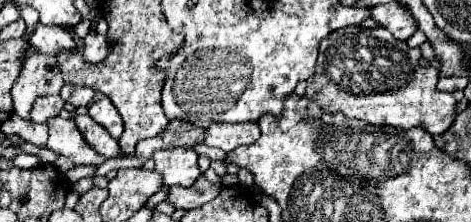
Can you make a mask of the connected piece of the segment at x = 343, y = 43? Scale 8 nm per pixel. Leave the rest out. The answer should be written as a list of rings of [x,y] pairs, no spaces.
[[[345,27],[331,33],[321,43],[321,63],[317,63],[315,75],[307,81],[307,97],[317,101],[321,109],[327,113],[345,113],[349,119],[361,119],[371,125],[391,125],[399,129],[425,127],[431,135],[445,133],[455,119],[455,99],[449,93],[437,91],[437,69],[435,67],[419,67],[417,59],[421,51],[409,47],[403,41],[397,41],[389,31],[377,27],[377,35],[367,35],[367,29],[361,27]]]

